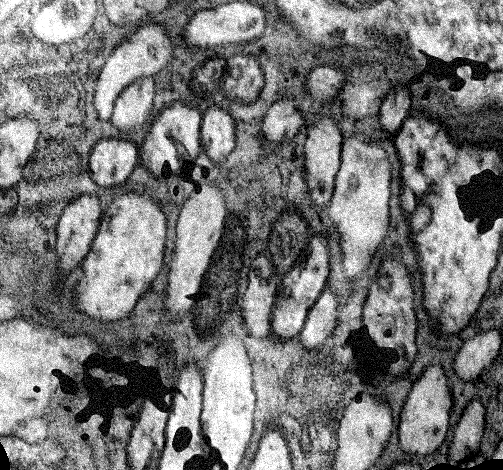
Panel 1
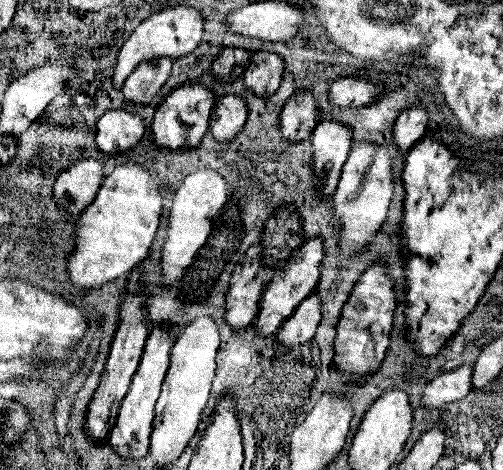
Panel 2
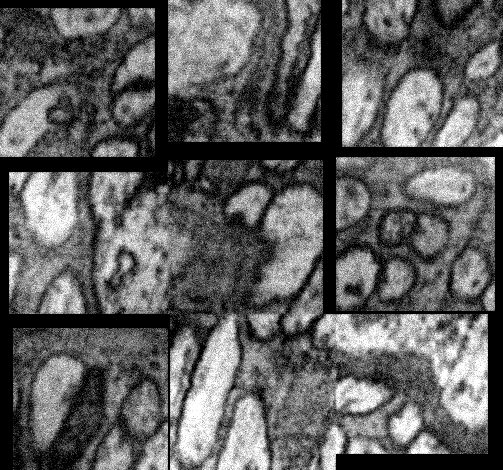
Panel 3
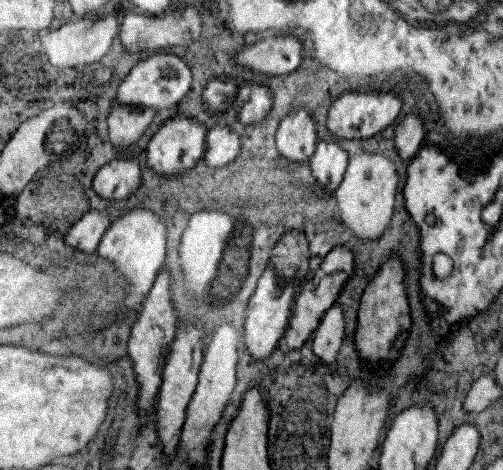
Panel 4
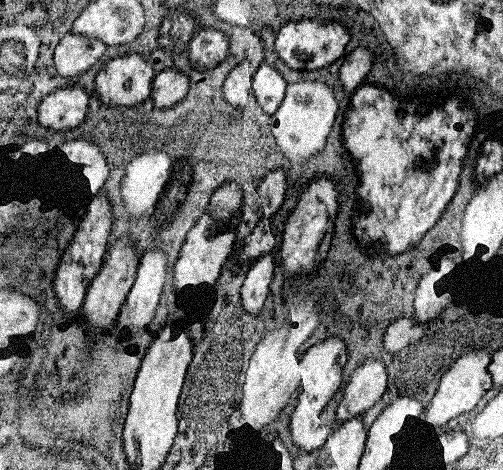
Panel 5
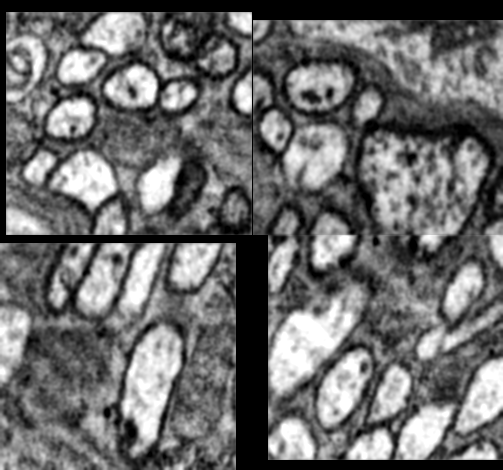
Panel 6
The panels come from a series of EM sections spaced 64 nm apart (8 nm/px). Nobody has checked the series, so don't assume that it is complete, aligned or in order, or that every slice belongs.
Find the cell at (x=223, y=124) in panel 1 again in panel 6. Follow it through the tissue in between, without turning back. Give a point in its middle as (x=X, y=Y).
(x=177, y=97)

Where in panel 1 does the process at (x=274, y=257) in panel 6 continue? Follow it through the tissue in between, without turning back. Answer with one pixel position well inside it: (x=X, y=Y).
(x=322, y=318)

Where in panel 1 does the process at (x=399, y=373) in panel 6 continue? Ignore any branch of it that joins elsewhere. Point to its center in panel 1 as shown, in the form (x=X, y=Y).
(x=467, y=434)

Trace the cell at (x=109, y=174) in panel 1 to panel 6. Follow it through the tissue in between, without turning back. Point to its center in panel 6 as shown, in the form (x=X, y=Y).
(x=71, y=119)

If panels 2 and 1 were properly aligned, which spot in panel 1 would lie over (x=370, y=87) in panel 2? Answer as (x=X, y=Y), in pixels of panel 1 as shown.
(x=354, y=63)

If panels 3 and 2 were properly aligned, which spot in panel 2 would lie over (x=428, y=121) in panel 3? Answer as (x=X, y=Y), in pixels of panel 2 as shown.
(x=402, y=435)

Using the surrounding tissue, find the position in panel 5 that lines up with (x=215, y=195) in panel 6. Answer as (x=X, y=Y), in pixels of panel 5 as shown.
(x=211, y=181)

